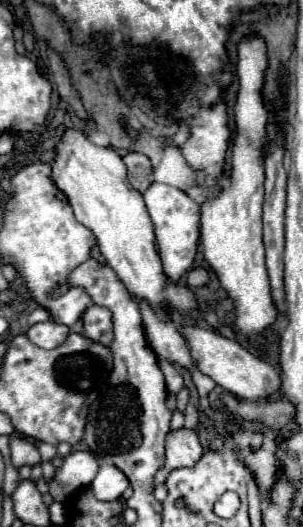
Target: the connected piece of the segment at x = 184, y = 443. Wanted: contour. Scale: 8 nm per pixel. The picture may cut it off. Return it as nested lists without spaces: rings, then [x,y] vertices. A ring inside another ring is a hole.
[[[180,429],[170,431],[166,437],[166,465],[156,473],[156,485],[164,483],[172,469],[192,467],[202,457],[202,445],[198,441],[196,431]]]

